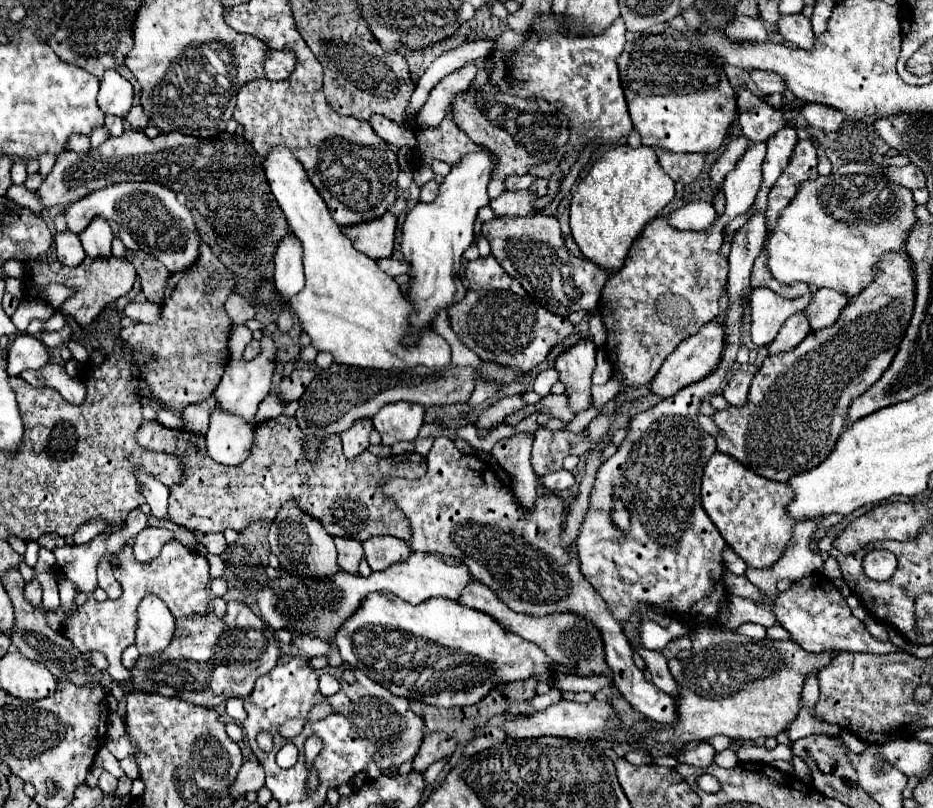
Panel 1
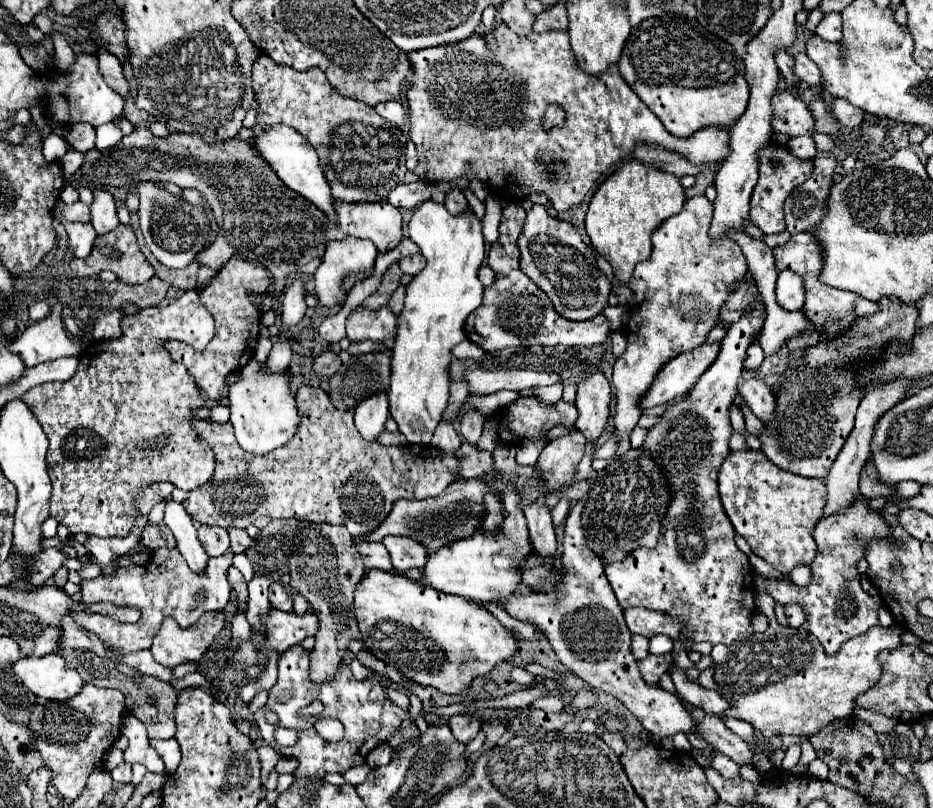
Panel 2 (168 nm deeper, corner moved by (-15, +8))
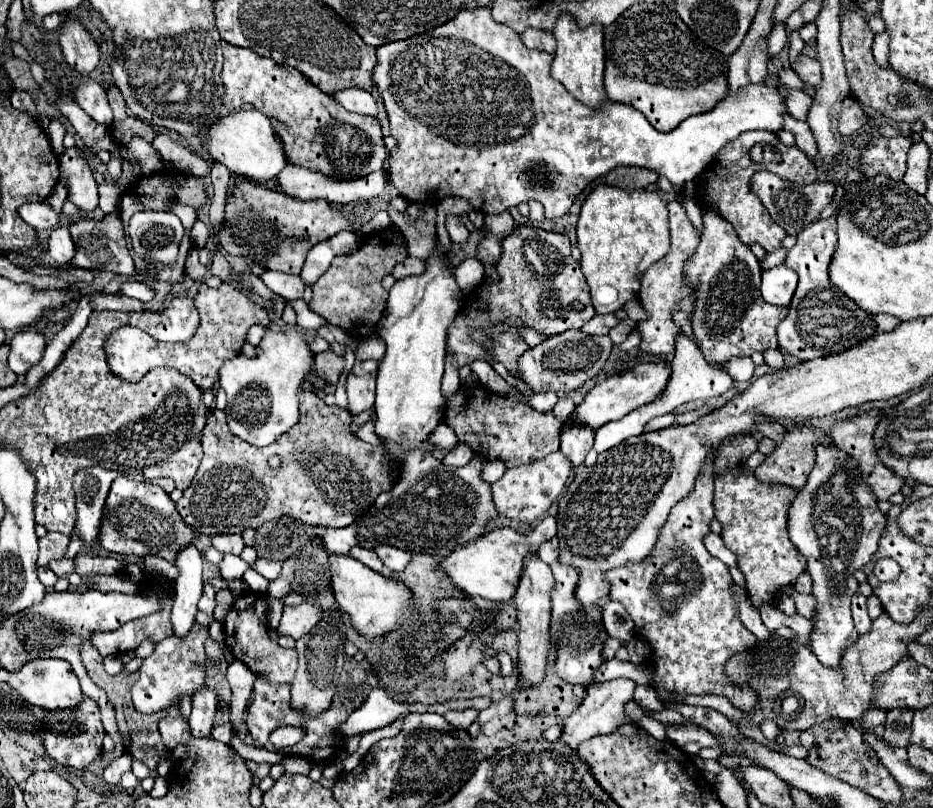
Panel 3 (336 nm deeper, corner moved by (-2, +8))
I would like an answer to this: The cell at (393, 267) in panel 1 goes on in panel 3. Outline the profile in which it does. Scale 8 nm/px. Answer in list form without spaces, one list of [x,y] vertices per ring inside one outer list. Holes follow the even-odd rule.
[[[406,257],[402,263],[398,263],[394,267],[394,277],[396,279],[404,279],[404,277],[410,277],[410,275],[418,275],[426,269],[426,263],[422,259],[416,259],[416,257]]]

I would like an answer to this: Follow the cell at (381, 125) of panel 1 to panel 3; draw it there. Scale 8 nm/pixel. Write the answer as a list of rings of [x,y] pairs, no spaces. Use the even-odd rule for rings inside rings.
[[[342,89],[338,93],[332,95],[346,111],[354,111],[354,113],[362,113],[362,115],[370,115],[376,117],[378,107],[374,97],[368,91],[362,89]]]

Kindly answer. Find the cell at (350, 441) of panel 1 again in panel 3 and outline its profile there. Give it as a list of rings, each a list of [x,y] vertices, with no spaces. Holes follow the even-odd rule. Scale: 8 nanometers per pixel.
[[[356,361],[346,377],[350,413],[358,415],[374,405],[378,361]]]

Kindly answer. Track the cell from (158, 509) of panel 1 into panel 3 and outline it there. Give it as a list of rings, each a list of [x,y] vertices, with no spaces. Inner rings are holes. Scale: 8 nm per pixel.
[[[194,545],[184,547],[176,557],[180,577],[176,579],[174,605],[172,605],[172,629],[176,637],[186,637],[194,625],[198,611],[198,599],[202,597],[202,557]]]

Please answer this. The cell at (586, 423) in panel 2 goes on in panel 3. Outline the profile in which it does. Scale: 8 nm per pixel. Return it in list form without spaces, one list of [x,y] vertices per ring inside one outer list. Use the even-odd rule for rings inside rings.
[[[566,425],[560,435],[560,449],[570,459],[572,467],[584,465],[586,453],[592,449],[592,443],[594,443],[594,431],[588,427]]]

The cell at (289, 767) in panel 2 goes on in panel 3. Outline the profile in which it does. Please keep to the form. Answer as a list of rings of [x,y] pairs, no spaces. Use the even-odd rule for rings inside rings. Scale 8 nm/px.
[[[288,755],[282,763],[286,767],[286,773],[302,773],[302,775],[308,775],[310,773],[310,767],[312,767],[312,761],[310,759],[296,757],[296,755]]]

